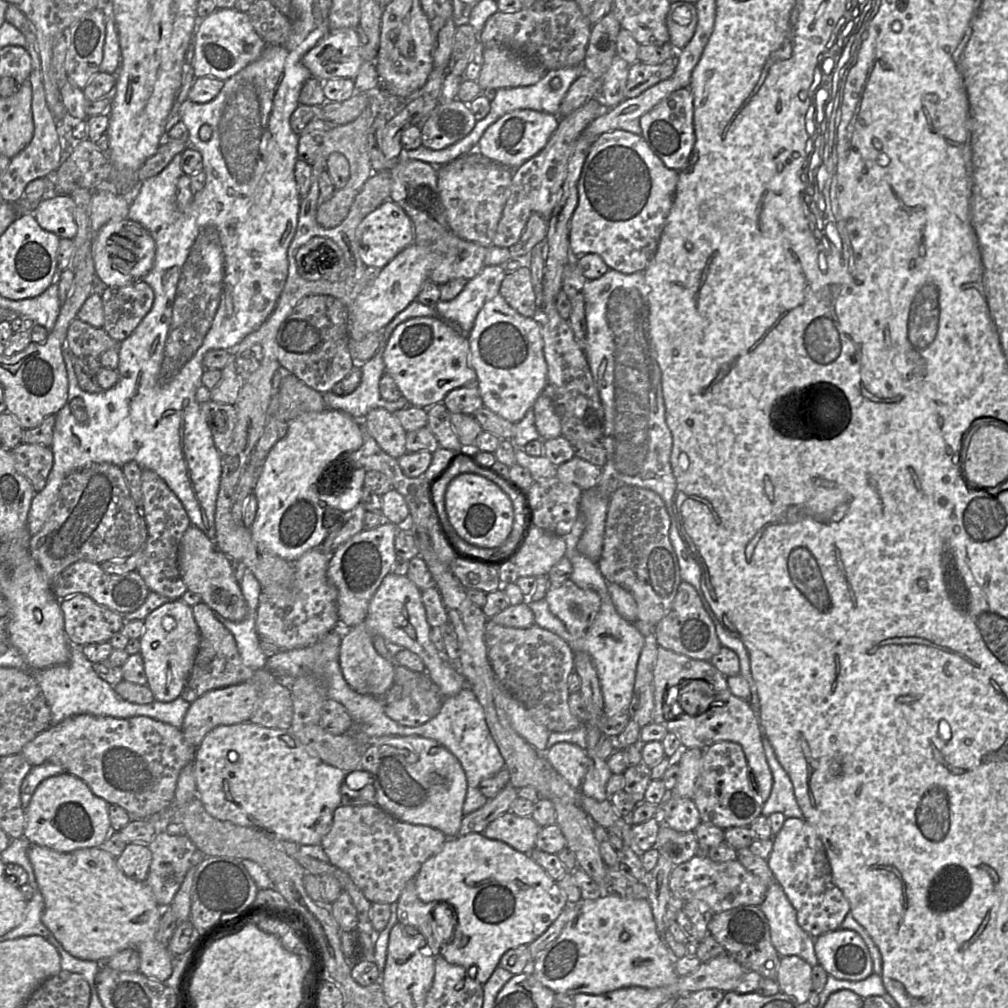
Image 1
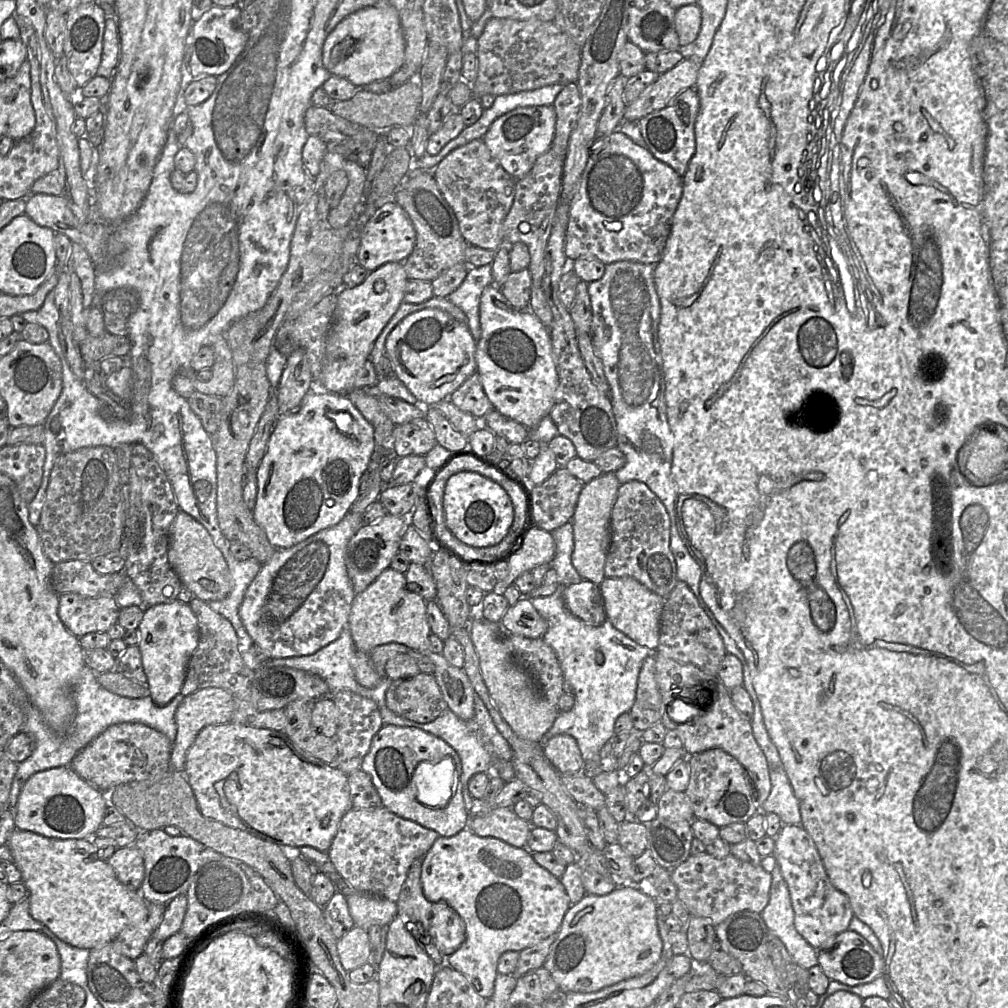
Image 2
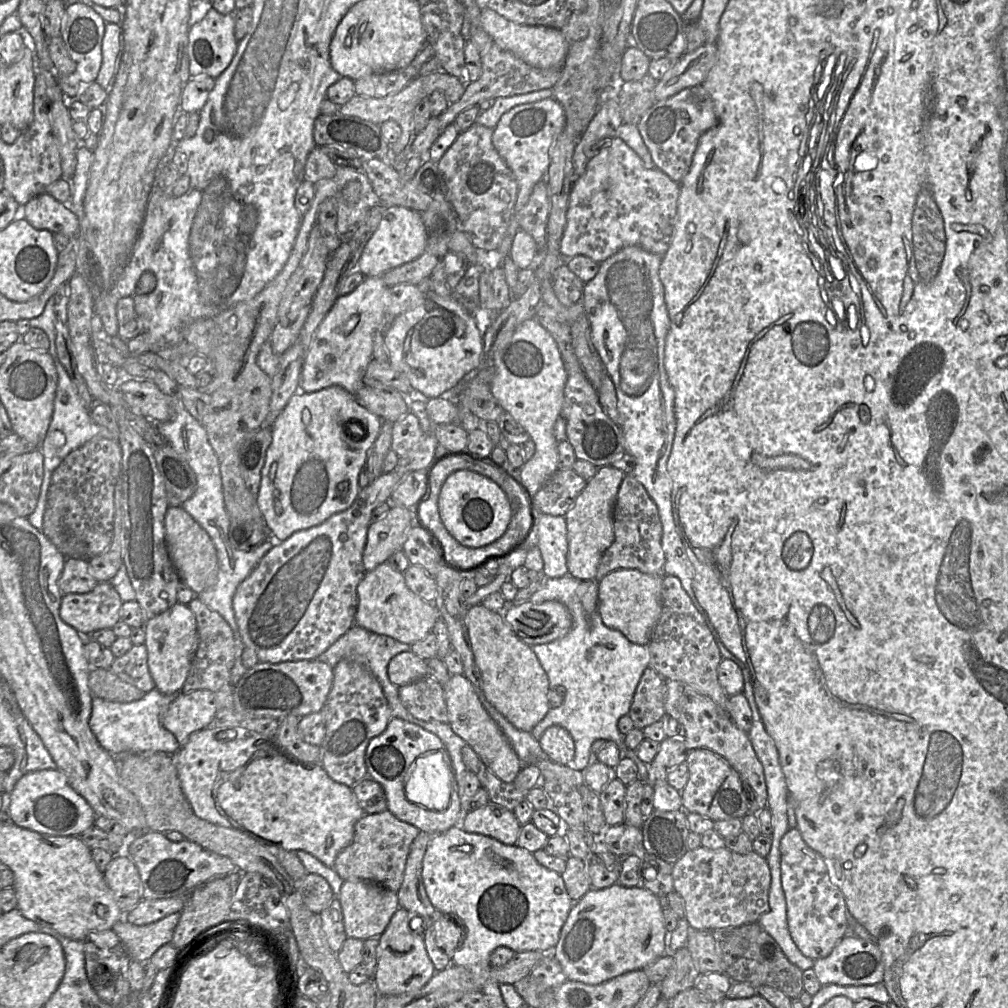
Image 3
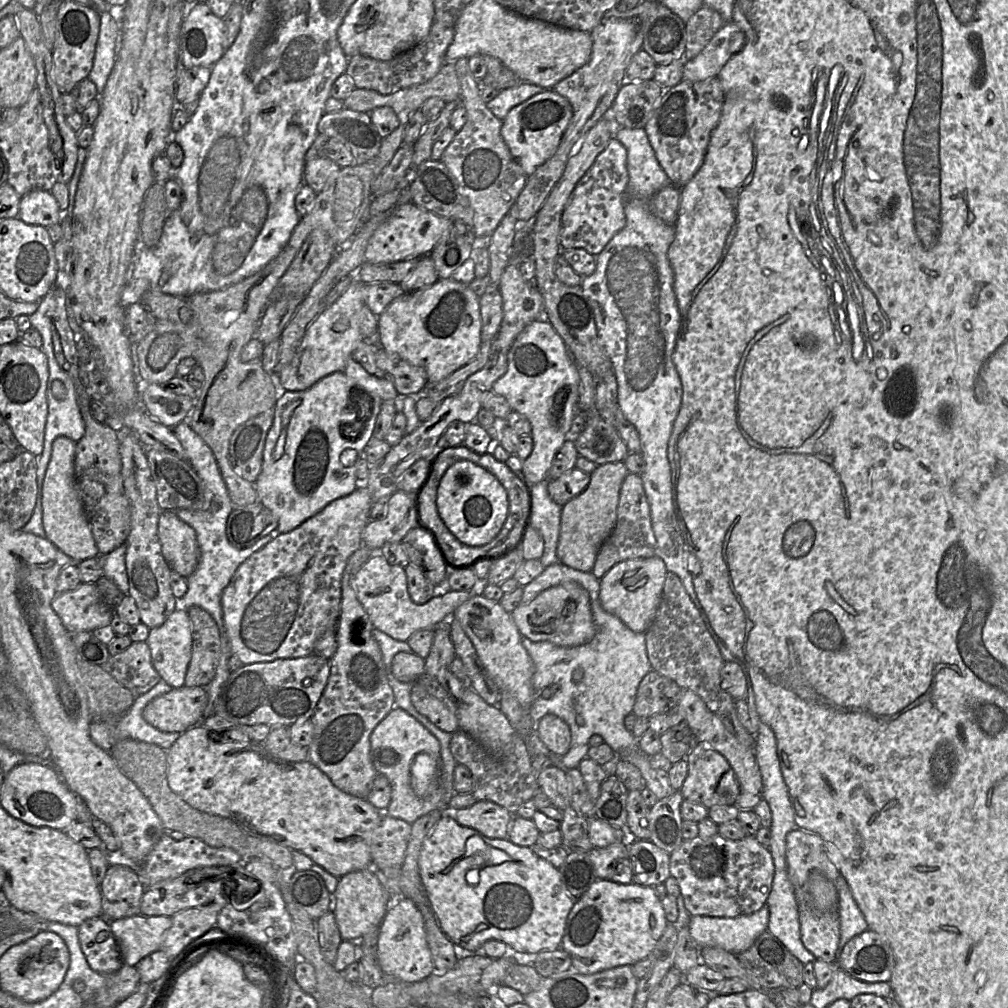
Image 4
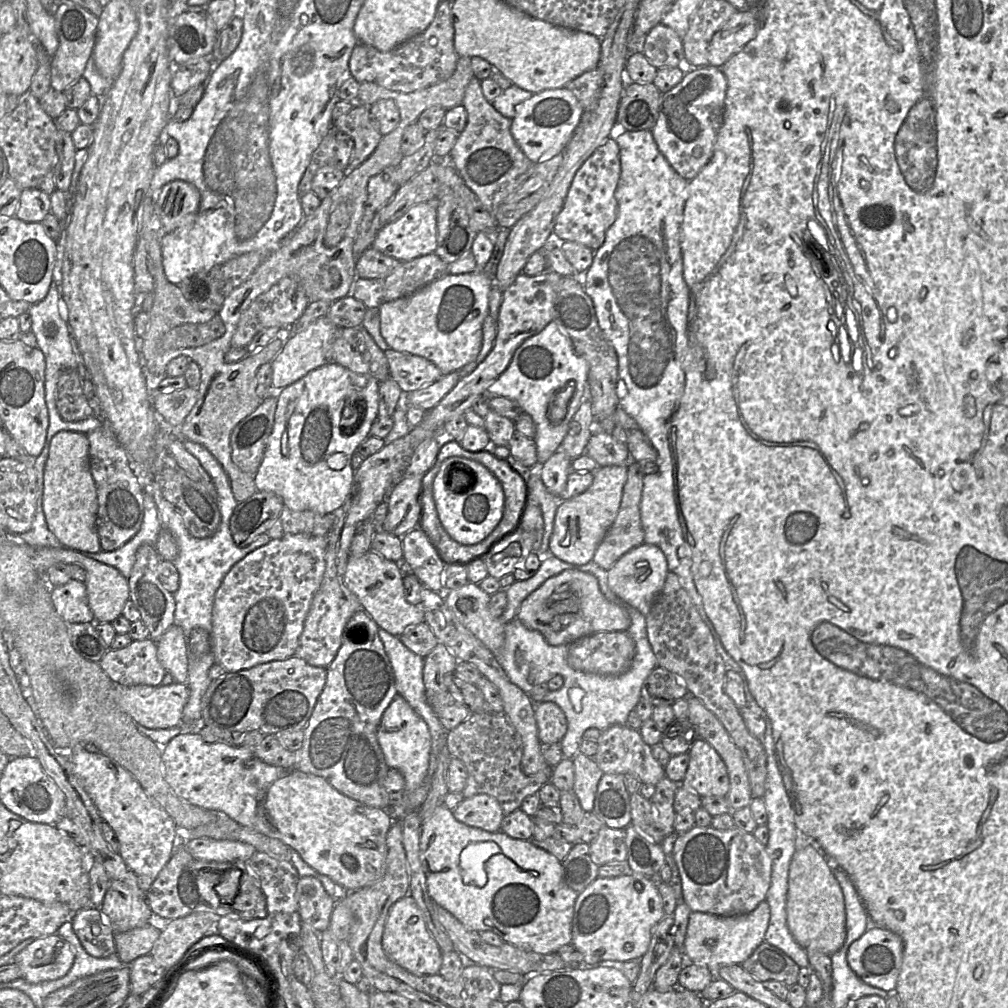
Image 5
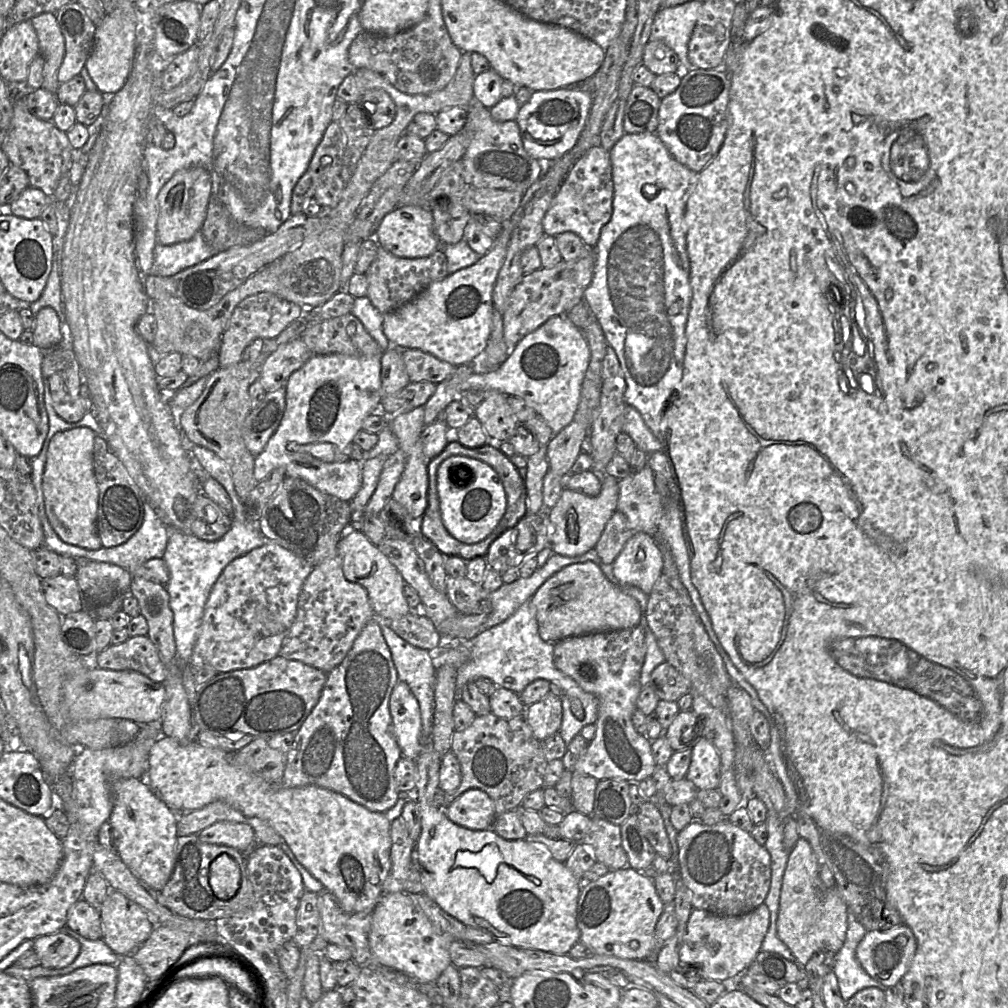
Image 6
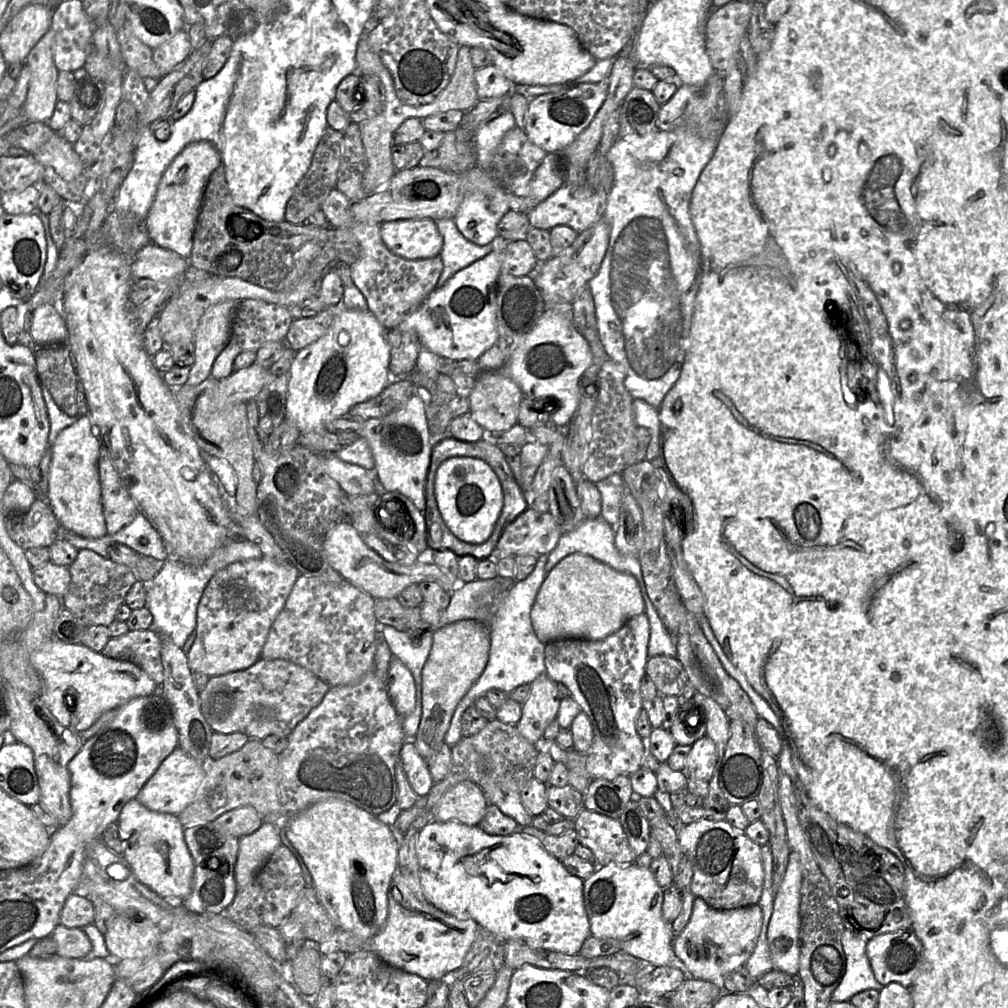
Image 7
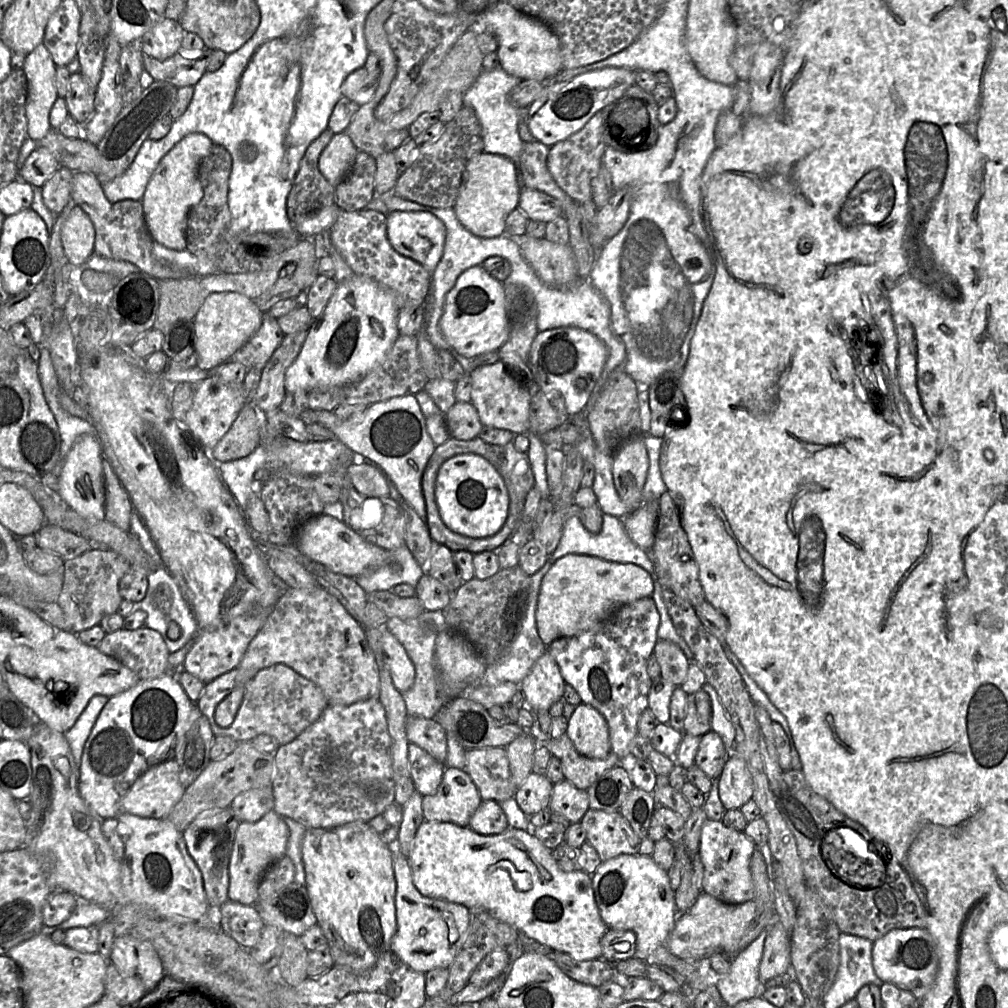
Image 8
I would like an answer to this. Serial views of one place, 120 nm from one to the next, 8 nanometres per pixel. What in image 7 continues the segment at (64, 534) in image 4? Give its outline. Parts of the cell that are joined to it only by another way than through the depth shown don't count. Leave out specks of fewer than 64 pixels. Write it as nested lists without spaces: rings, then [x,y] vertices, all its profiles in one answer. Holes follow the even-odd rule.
[[[81,416],[76,423],[58,434],[51,448],[52,459],[46,500],[59,525],[81,537],[90,539],[107,535],[98,471],[100,447],[101,442],[91,418]]]

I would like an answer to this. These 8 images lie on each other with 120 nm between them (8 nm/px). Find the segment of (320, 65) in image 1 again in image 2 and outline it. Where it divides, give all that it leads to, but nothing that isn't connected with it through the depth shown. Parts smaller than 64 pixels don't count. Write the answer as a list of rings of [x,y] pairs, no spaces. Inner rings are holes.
[[[387,1],[362,8],[344,18],[327,36],[322,61],[332,76],[346,78],[357,88],[389,79],[404,65],[405,38],[398,11]]]

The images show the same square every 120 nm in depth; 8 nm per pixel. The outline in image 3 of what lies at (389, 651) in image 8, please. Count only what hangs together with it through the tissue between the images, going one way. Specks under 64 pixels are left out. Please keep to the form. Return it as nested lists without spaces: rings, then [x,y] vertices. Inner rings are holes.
[[[391,717],[385,730],[369,741],[365,753],[367,777],[373,779],[383,787],[386,795],[387,810],[400,821],[411,824],[420,831],[431,835],[444,833],[456,825],[461,825],[462,827],[463,813],[455,775],[453,774],[452,776],[449,804],[442,811],[428,810],[408,801],[405,797],[404,787],[409,777],[409,768],[418,757],[444,750],[444,744],[435,734],[416,724]]]

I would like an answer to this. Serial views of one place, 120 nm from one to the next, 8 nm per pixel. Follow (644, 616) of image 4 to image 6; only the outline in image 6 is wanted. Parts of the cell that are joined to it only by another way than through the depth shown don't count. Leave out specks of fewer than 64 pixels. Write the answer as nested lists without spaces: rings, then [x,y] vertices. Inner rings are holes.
[[[636,532],[612,566],[613,575],[619,583],[635,586],[649,595],[662,574],[663,559],[653,537]]]

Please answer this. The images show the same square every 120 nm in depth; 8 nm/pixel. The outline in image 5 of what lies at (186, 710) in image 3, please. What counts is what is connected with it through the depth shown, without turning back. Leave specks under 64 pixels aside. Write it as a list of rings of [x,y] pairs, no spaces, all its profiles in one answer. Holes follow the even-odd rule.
[[[186,683],[118,687],[118,703],[133,722],[148,729],[167,729],[182,722],[189,698]]]

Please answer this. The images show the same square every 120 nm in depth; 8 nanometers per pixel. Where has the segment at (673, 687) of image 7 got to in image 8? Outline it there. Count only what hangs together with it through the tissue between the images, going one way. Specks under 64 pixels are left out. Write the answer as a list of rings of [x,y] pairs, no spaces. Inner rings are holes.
[[[658,639],[653,654],[660,666],[660,676],[680,687],[689,667],[689,660],[681,648],[669,640]]]

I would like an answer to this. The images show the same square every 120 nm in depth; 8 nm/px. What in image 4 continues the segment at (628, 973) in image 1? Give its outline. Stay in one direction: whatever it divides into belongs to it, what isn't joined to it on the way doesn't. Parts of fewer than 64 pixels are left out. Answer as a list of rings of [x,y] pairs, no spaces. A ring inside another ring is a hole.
[[[598,879],[572,907],[560,948],[571,956],[573,970],[580,974],[631,966],[649,956],[667,924],[653,887]]]

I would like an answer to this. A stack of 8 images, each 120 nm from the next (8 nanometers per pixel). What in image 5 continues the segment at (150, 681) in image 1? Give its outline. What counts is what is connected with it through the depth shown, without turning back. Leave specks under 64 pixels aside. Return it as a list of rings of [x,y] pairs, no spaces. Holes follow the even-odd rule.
[[[173,624],[157,640],[157,657],[175,682],[188,680],[188,640],[182,628]]]

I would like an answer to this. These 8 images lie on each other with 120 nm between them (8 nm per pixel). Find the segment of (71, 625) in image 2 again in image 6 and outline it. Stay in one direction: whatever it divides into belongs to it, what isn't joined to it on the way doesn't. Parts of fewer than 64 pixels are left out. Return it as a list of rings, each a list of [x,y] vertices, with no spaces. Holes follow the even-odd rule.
[[[59,574],[42,580],[46,601],[62,616],[82,611],[85,602],[75,577]]]

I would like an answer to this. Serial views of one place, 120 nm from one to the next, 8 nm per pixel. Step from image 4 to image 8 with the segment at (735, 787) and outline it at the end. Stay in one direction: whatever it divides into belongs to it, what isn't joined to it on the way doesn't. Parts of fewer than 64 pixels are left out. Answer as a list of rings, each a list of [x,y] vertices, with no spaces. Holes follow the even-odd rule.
[[[713,730],[708,731],[700,738],[694,764],[709,778],[719,778],[729,751],[725,747],[721,736]]]

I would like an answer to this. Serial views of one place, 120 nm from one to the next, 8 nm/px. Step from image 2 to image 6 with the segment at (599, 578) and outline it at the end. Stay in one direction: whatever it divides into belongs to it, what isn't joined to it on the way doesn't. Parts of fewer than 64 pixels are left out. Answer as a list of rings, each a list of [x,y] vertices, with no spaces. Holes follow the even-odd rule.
[[[601,475],[602,486],[597,496],[591,497],[579,491],[564,488],[556,505],[548,510],[549,547],[556,554],[568,557],[582,555],[595,546],[611,516],[617,511],[619,479]]]

